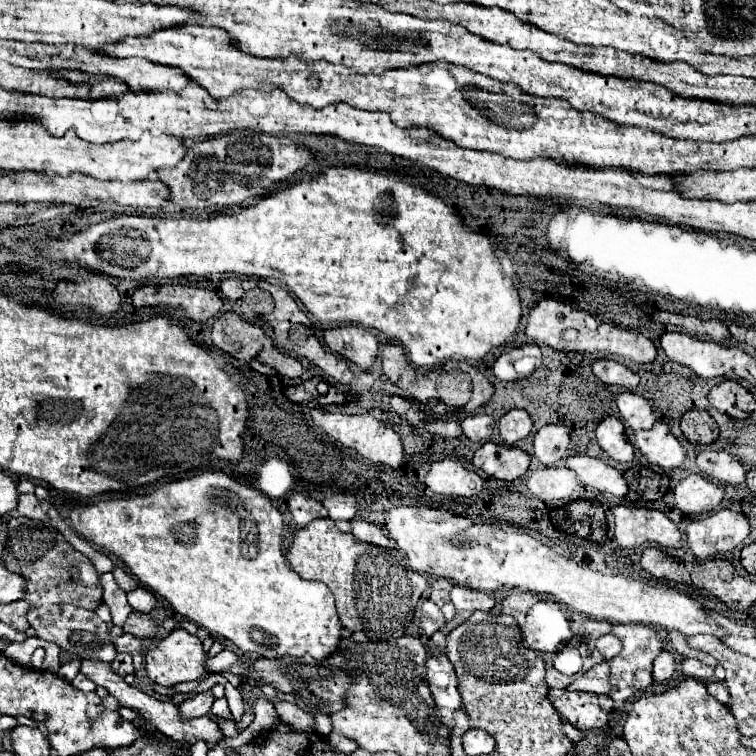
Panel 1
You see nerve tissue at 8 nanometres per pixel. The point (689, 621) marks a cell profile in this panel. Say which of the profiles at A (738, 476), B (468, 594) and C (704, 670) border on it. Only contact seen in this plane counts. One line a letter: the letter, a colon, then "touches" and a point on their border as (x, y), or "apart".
A: apart
B: touches (473, 587)
C: apart

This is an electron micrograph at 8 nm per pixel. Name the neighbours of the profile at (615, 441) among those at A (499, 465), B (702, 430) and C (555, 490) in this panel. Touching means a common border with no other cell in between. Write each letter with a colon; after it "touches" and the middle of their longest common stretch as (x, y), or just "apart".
A: apart
B: apart
C: apart

